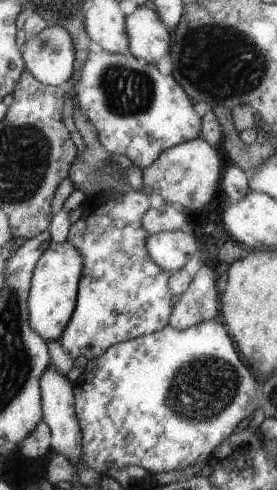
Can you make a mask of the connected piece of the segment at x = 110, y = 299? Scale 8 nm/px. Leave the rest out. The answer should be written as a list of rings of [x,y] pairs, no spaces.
[[[132,187],[127,189],[127,192],[120,194],[118,197],[114,196],[113,198],[108,199],[108,201],[98,201],[98,200],[88,200],[82,204],[83,212],[81,217],[72,224],[72,227],[69,229],[69,234],[67,240],[74,244],[74,247],[80,251],[83,257],[83,268],[82,268],[82,277],[79,281],[79,290],[77,293],[77,303],[76,309],[73,311],[73,317],[70,318],[69,325],[65,327],[64,334],[61,335],[59,339],[62,349],[67,354],[70,354],[70,357],[73,357],[75,360],[77,357],[86,357],[86,359],[96,359],[100,358],[101,355],[105,354],[105,351],[116,345],[118,342],[125,342],[126,340],[131,340],[132,338],[137,338],[146,334],[153,334],[154,332],[160,331],[163,327],[166,327],[170,323],[171,315],[174,311],[172,306],[172,295],[169,287],[170,277],[173,275],[173,272],[166,271],[162,266],[159,266],[158,262],[154,262],[151,255],[149,254],[147,247],[147,239],[150,235],[148,231],[143,227],[143,216],[150,207],[150,199],[146,194],[140,192],[140,189],[134,189]]]

